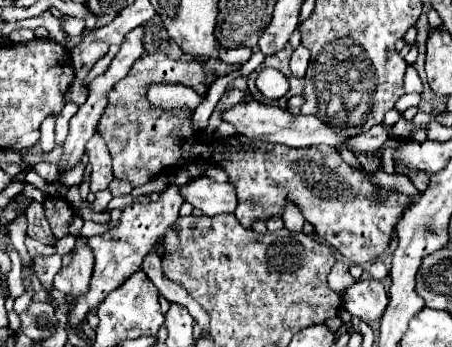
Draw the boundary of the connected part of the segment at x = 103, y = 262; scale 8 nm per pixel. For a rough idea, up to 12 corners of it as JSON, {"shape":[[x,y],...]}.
{"shape":[[169,185],[125,207],[117,227],[84,238],[95,255],[71,327],[117,289],[179,219]]}

